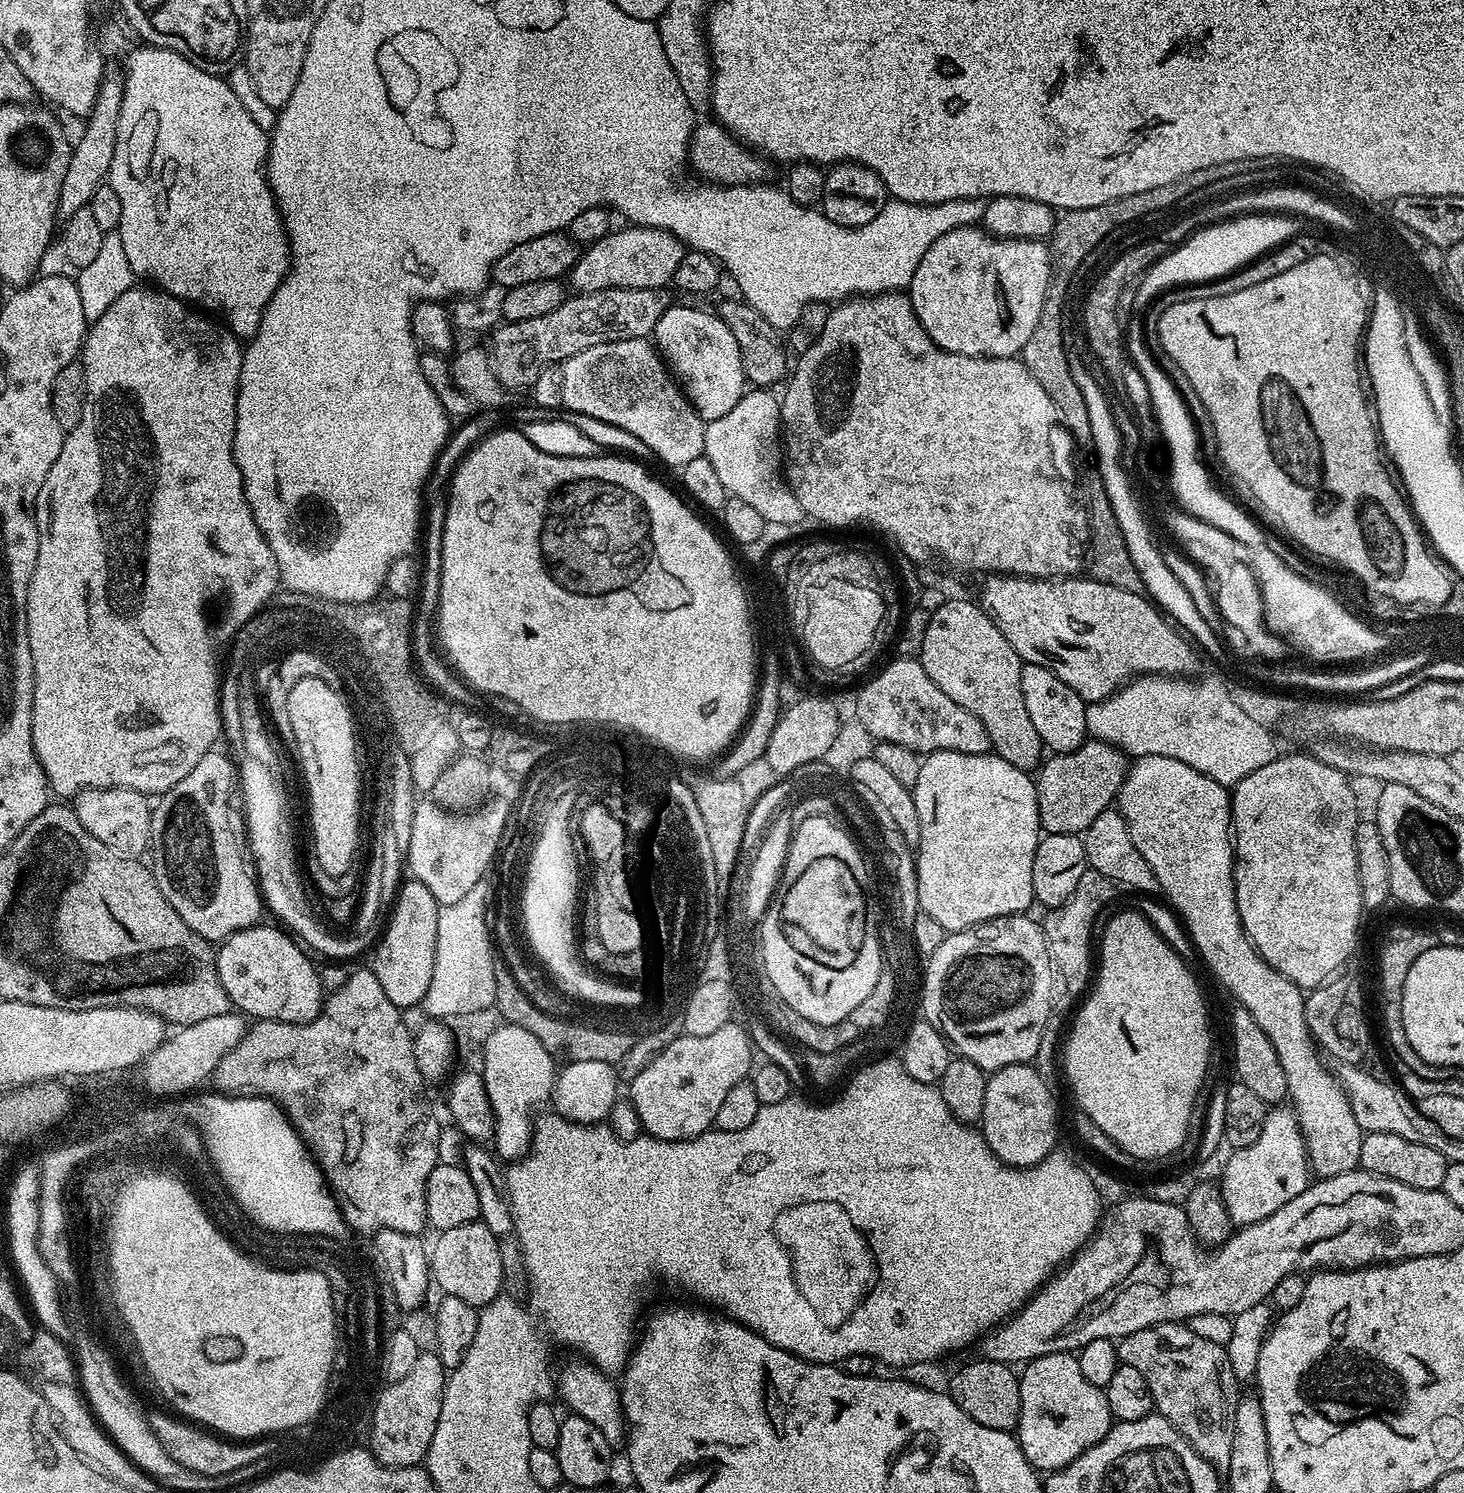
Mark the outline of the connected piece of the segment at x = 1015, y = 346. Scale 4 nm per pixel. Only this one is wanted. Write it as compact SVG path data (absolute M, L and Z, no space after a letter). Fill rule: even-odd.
M980 226L955 228L918 262L910 299L922 330L943 352L1016 358L1038 326L1051 278L1052 260L1044 240L1001 240Z

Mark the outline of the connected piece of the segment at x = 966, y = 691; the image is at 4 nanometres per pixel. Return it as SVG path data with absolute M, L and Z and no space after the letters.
M948 598L944 605L938 606L926 627L922 648L918 657L920 665L930 674L930 682L947 694L958 706L970 710L986 726L986 734L992 743L991 751L1001 756L1010 766L1018 766L1023 772L1031 773L1039 769L1046 749L1042 738L1038 738L1038 729L1030 722L1030 710L1026 710L1026 698L1022 698L1022 661L1020 655L1006 642L1006 634L979 603L968 600Z

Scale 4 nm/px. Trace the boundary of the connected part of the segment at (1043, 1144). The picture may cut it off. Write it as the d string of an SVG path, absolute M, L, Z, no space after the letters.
M1031 1063L1006 1066L988 1076L982 1131L990 1150L1004 1164L1029 1168L1042 1162L1057 1147L1056 1100L1052 1091Z

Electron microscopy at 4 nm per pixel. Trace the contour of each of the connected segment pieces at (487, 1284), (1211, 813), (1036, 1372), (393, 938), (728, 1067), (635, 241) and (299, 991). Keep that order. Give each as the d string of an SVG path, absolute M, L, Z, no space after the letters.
M481 1219L466 1222L466 1226L454 1226L454 1230L446 1230L435 1237L437 1240L430 1244L430 1276L445 1296L462 1298L462 1302L470 1302L478 1310L486 1307L501 1295L505 1287L504 1263L500 1253L500 1237L490 1234L490 1226L486 1226Z
M1137 756L1127 765L1118 797L1118 811L1130 830L1130 839L1134 841L1134 846L1138 846L1138 854L1142 854L1150 870L1154 870L1154 878L1158 878L1163 899L1175 909L1187 929L1199 959L1204 959L1205 966L1220 979L1221 986L1237 1000L1235 1003L1245 1008L1254 1022L1262 1026L1266 1038L1270 1038L1278 1054L1278 1062L1282 1062L1282 1070L1286 1070L1288 1100L1294 1105L1296 1122L1300 1125L1300 1133L1304 1135L1311 1171L1320 1178L1357 1171L1362 1133L1352 1113L1348 1095L1339 1079L1324 1069L1318 1045L1308 1033L1304 1013L1305 993L1297 984L1290 982L1288 976L1283 976L1277 968L1260 957L1240 921L1232 877L1234 836L1229 789L1175 758Z
M1055 1352L1039 1356L1023 1365L1024 1372L1020 1377L1020 1422L1014 1432L1020 1441L1022 1454L1032 1463L1033 1468L1041 1473L1056 1472L1064 1468L1074 1458L1081 1456L1090 1446L1094 1446L1112 1429L1112 1411L1103 1388L1086 1382L1082 1374L1082 1366L1078 1366L1076 1356L1072 1352Z
M412 878L409 881L409 884L404 882L399 885L390 919L375 945L376 977L382 990L386 990L386 998L390 998L390 1002L394 1002L394 1006L401 1010L409 1010L415 1004L417 1007L423 1001L426 990L430 990L438 938L438 914L441 910L434 894L430 894L430 890L426 890L420 880Z
M729 1022L722 1026L722 1030L714 1030L714 1034L678 1037L648 1061L641 1073L630 1081L632 1108L647 1135L659 1140L689 1140L715 1125L718 1109L726 1099L726 1094L730 1094L734 1086L745 1083L754 1068L754 1047L749 1031L743 1023L736 1023Z
M617 227L581 251L570 273L570 281L577 293L614 287L630 290L667 289L672 284L674 270L678 270L678 262L682 262L686 245L661 228L623 227Z
M257 926L238 930L227 936L215 949L218 978L228 995L228 1003L233 1009L239 1010L248 1018L308 1024L320 1013L326 999L325 990L320 985L320 973L317 965L312 965L311 958L313 959L313 957L283 927L264 927Z

